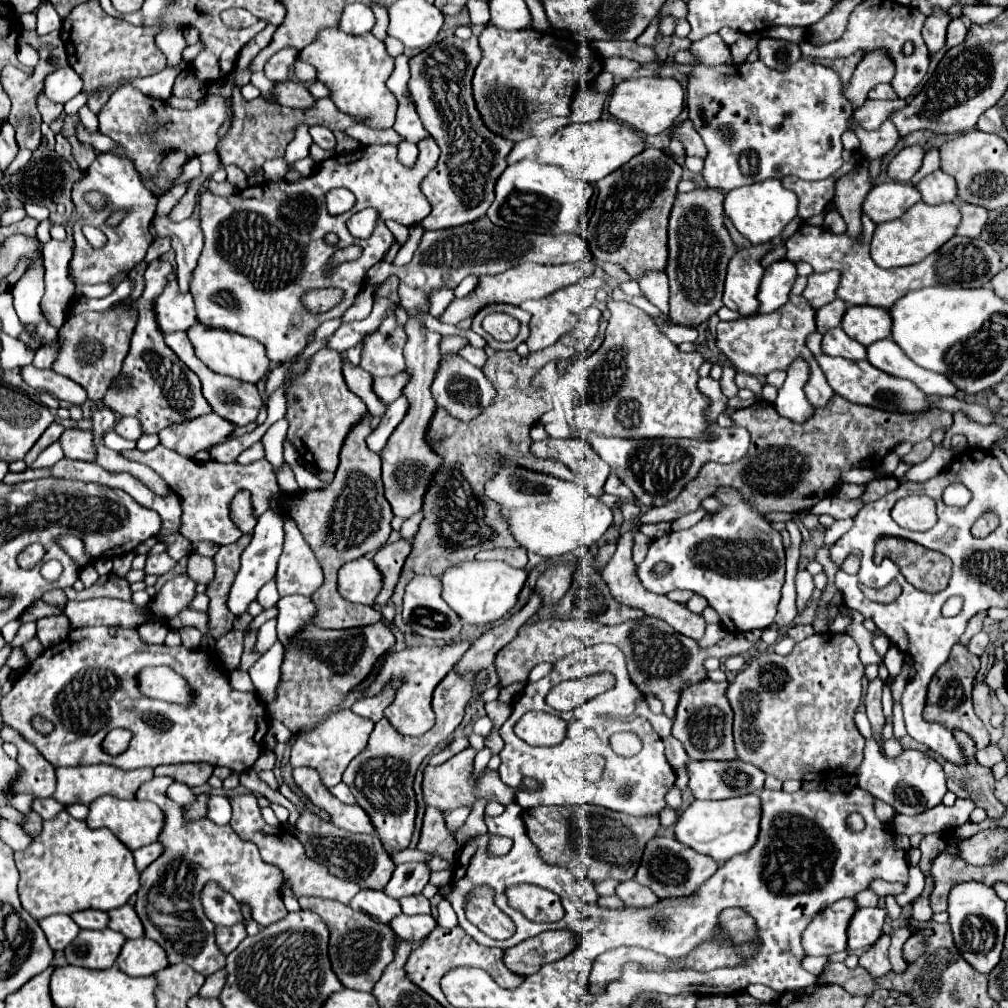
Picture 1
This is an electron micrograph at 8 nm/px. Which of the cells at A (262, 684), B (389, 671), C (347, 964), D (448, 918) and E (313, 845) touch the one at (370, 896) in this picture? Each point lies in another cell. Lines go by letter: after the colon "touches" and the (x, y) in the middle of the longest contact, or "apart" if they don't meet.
A: apart
B: apart
C: touches (367, 915)
D: apart
E: touches (372, 888)

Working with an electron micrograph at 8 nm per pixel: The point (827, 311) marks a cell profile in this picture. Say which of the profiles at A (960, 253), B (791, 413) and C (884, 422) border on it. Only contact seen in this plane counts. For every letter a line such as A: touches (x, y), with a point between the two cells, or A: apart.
A: touches (842, 300)
B: apart
C: apart

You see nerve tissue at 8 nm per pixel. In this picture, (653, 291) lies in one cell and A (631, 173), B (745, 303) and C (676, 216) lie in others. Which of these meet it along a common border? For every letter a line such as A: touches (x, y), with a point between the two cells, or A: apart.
A: touches (649, 272)
B: apart
C: touches (668, 291)

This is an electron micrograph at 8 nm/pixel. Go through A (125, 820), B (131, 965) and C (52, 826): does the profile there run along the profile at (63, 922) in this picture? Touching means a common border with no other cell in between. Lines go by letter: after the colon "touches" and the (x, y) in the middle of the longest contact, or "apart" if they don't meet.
A: apart
B: apart
C: touches (54, 914)

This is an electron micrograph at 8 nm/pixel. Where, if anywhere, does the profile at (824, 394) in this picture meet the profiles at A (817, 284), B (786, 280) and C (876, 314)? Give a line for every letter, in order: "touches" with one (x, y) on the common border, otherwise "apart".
A: touches (805, 297)
B: touches (782, 304)
C: apart

